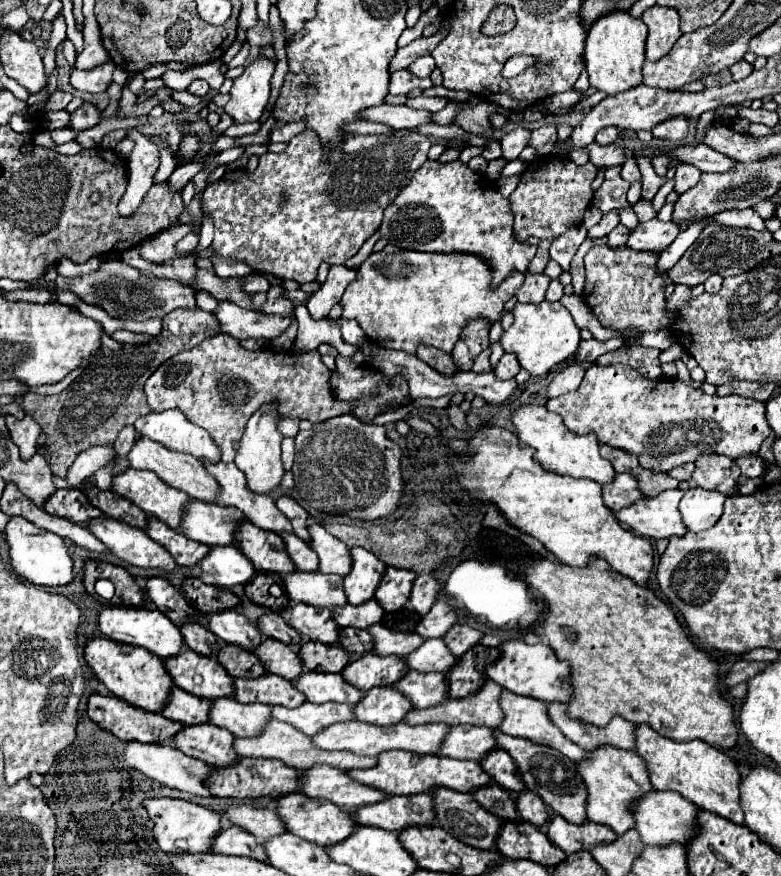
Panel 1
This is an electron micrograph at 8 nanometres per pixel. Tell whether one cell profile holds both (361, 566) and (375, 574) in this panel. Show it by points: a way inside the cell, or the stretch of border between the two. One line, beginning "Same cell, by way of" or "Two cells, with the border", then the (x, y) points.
Same cell, by way of (371, 576)

